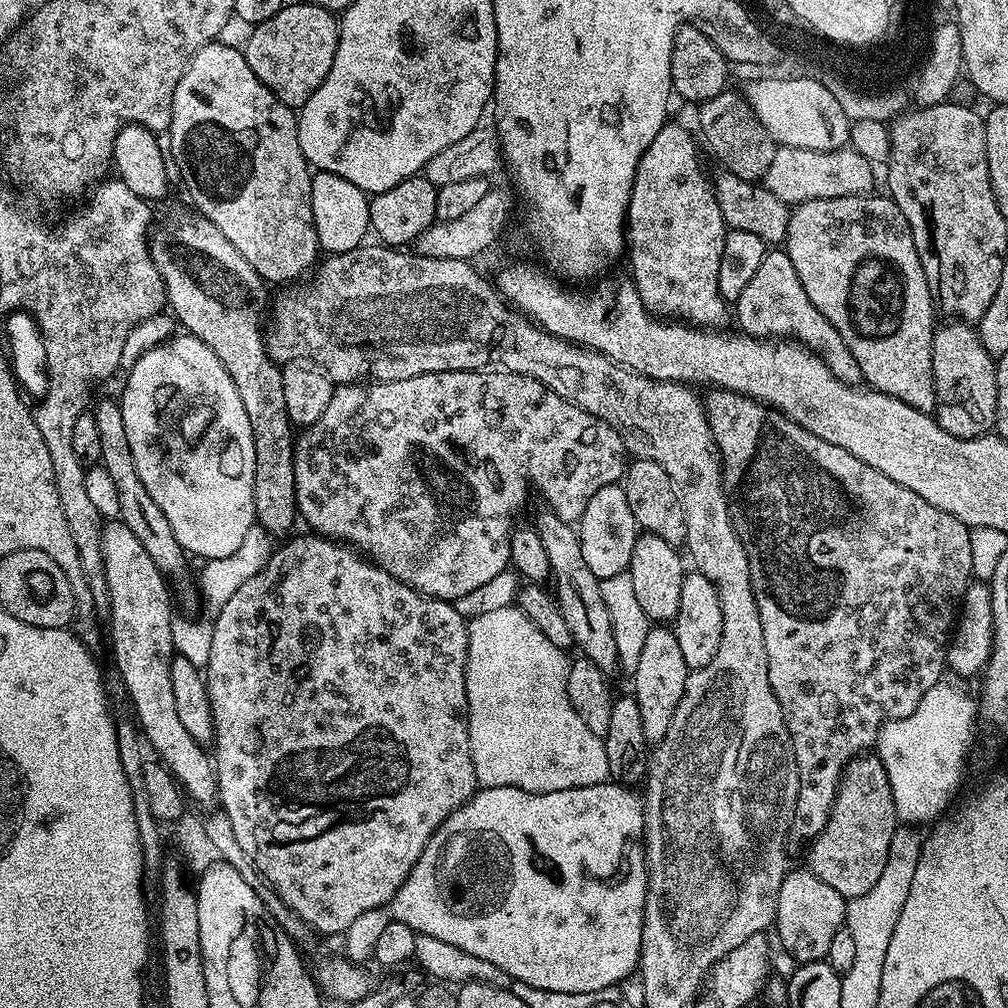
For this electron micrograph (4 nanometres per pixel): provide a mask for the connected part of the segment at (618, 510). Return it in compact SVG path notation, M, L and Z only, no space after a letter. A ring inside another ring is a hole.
M607 484L598 490L587 502L586 510L580 516L577 527L582 556L590 572L600 580L605 580L627 571L639 532L639 525L631 513L630 504L626 501L623 485Z

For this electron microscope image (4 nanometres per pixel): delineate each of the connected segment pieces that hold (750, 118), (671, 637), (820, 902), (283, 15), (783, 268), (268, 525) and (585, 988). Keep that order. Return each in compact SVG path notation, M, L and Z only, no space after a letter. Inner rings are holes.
M725 90L720 92L714 98L710 98L706 103L699 105L698 112L700 112L700 132L699 135L702 137L704 135L704 140L708 143L708 148L713 152L714 155L720 159L718 162L720 168L725 168L726 170L730 170L734 174L738 174L738 178L742 178L743 180L751 180L753 182L759 181L761 177L763 177L764 172L770 166L770 162L774 162L774 154L776 153L776 149L778 147L776 140L773 136L766 130L766 126L762 126L762 122L758 122L758 114L754 114L754 110L748 105L747 95L741 94L740 96L736 92L732 92L733 90Z
M668 626L649 627L646 642L642 645L642 655L638 657L638 666L630 676L636 687L634 695L638 710L642 713L642 730L646 730L649 745L655 746L662 738L666 738L666 730L670 730L674 710L678 710L678 702L682 702L689 671L686 658L682 658L682 650L678 647L675 631Z
M807 867L789 870L784 875L782 890L776 903L776 919L774 932L780 935L780 944L796 959L797 965L809 964L827 957L830 941L838 930L845 927L844 909L846 901L834 886L826 886L822 878L818 878Z
M288 2L285 3L282 10L278 10L278 14L274 14L274 18L270 18L270 22L257 24L249 32L252 33L249 34L248 41L242 44L242 51L246 62L250 62L250 70L254 70L256 77L261 80L283 104L288 105L288 107L293 110L299 109L300 105L306 103L310 98L310 94L314 94L314 90L318 90L318 86L322 86L326 74L330 74L330 66L334 66L334 50L338 50L338 34L340 33L337 13L331 12L328 8L323 8L322 6L314 6L311 2L304 2L304 4L292 4L292 2Z
M770 250L764 255L754 278L750 278L746 290L734 301L734 320L740 323L741 333L761 338L787 338L803 344L824 361L834 378L853 386L861 383L860 367L854 354L850 354L850 346L846 346L842 334L822 318L818 306L806 298L806 290L802 290L802 282L798 282L798 270L794 270L794 262L790 262L788 253L783 250Z
M195 210L170 217L161 228L153 227L148 249L154 266L158 266L158 274L162 274L162 282L168 295L167 307L171 315L185 333L197 336L199 340L206 342L206 346L210 346L210 350L214 350L214 354L218 354L218 362L226 366L226 374L230 374L230 382L234 382L234 390L238 390L238 398L242 398L246 418L250 418L250 430L254 434L256 524L265 528L274 538L287 537L293 531L291 528L298 524L294 486L296 445L294 425L286 410L286 393L282 390L282 368L270 358L268 347L264 344L266 332L262 327L262 320L260 324L260 315L263 312L265 315L266 301L269 299L266 282L256 273L254 266L250 266L250 262L246 262L246 258L242 258L242 254L234 250L234 242L230 242L230 238L226 238L226 234L222 234L222 230L214 226L214 222L210 222Z
M605 782L598 786L582 786L581 788L571 788L570 790L554 790L553 792L527 792L526 790L518 790L514 786L498 786L497 788L480 788L472 797L470 797L464 805L458 810L454 810L442 822L442 826L438 826L438 830L430 838L430 842L426 842L426 850L422 850L422 854L418 858L418 862L414 866L414 870L410 870L410 874L406 878L406 882L402 882L402 886L394 894L394 898L390 901L391 919L402 922L406 926L410 926L416 933L422 935L430 935L438 938L443 942L448 942L459 949L472 954L477 958L484 958L492 962L501 970L513 976L514 980L521 980L529 983L530 986L543 990L565 991L569 994L582 994L583 992L598 992L606 988L616 988L624 983L624 980L632 976L637 971L640 963L640 947L642 946L642 926L644 925L644 907L646 906L646 894L648 893L648 863L644 857L644 802L639 791L633 790L631 787L615 782Z

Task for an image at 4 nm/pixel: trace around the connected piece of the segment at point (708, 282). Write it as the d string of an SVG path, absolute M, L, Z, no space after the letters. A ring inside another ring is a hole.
M665 123L654 142L646 146L646 154L642 154L634 174L626 221L626 260L628 256L632 267L630 280L638 290L638 298L642 298L644 309L652 315L675 318L697 328L720 330L730 320L729 301L722 299L718 290L718 266L729 229L722 218L713 181L700 165L697 137L692 137L682 125L672 123Z

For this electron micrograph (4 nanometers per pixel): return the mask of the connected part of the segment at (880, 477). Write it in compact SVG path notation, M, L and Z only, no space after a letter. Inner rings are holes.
M712 390L707 394L709 396L705 395L702 400L704 413L708 415L712 441L716 443L716 450L720 453L720 466L724 469L724 492L728 496L728 513L738 538L744 543L744 549L750 562L752 589L754 590L754 598L758 602L758 614L762 618L762 638L766 638L768 677L770 678L770 686L774 690L774 698L778 698L778 702L782 706L782 714L788 724L788 733L795 738L800 732L836 732L836 736L840 736L840 732L878 732L887 720L897 720L898 718L906 718L906 714L914 714L914 710L918 710L918 702L922 702L926 690L930 690L930 686L941 683L943 676L940 675L946 672L946 657L950 647L950 629L957 619L958 609L964 599L964 591L967 590L974 576L974 571L971 568L972 555L970 554L970 529L968 525L962 523L958 518L954 518L954 514L946 514L946 510L938 510L938 506L930 506L930 502L926 502L926 498L918 498L918 494L914 494L914 490L906 490L906 486L894 482L894 478L886 478L886 474L882 474L874 466L866 466L866 462L862 462L862 458L854 458L854 454L850 454L850 450L842 450L842 446L834 446L830 442L818 438L818 434L814 434L809 428L798 426L790 418L783 416L781 412L769 408L767 404L759 404L758 401L737 392Z

